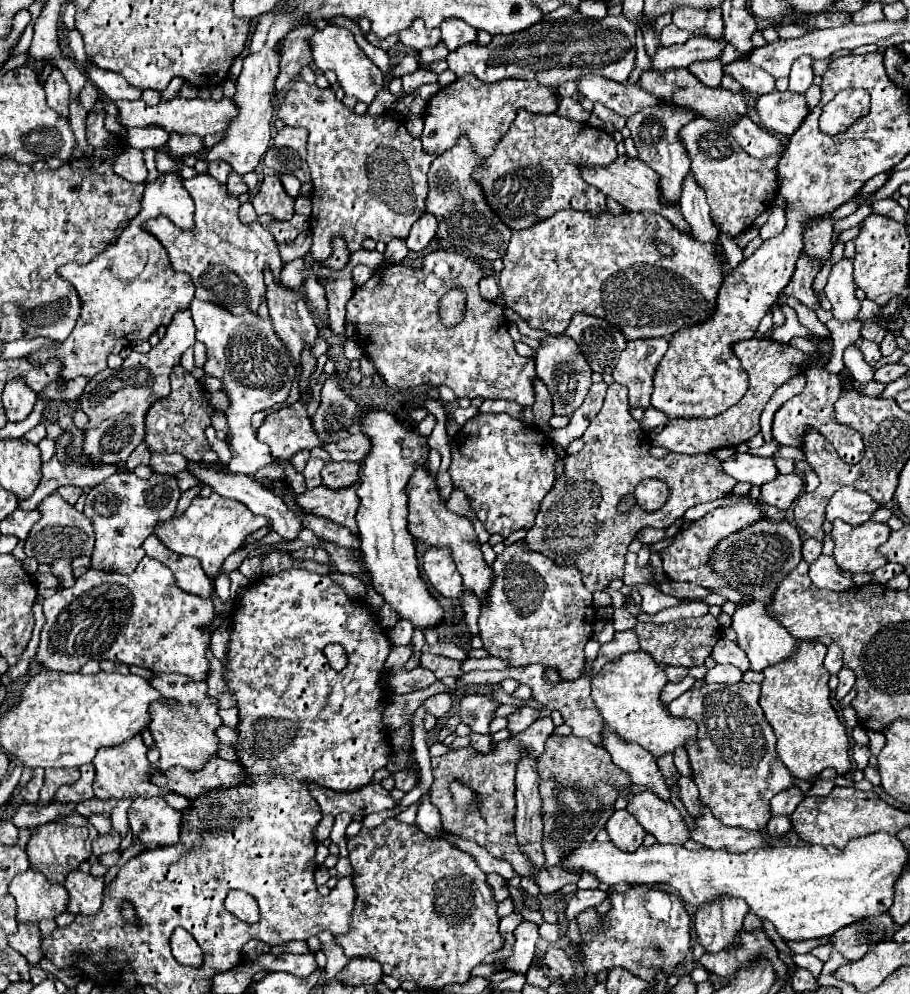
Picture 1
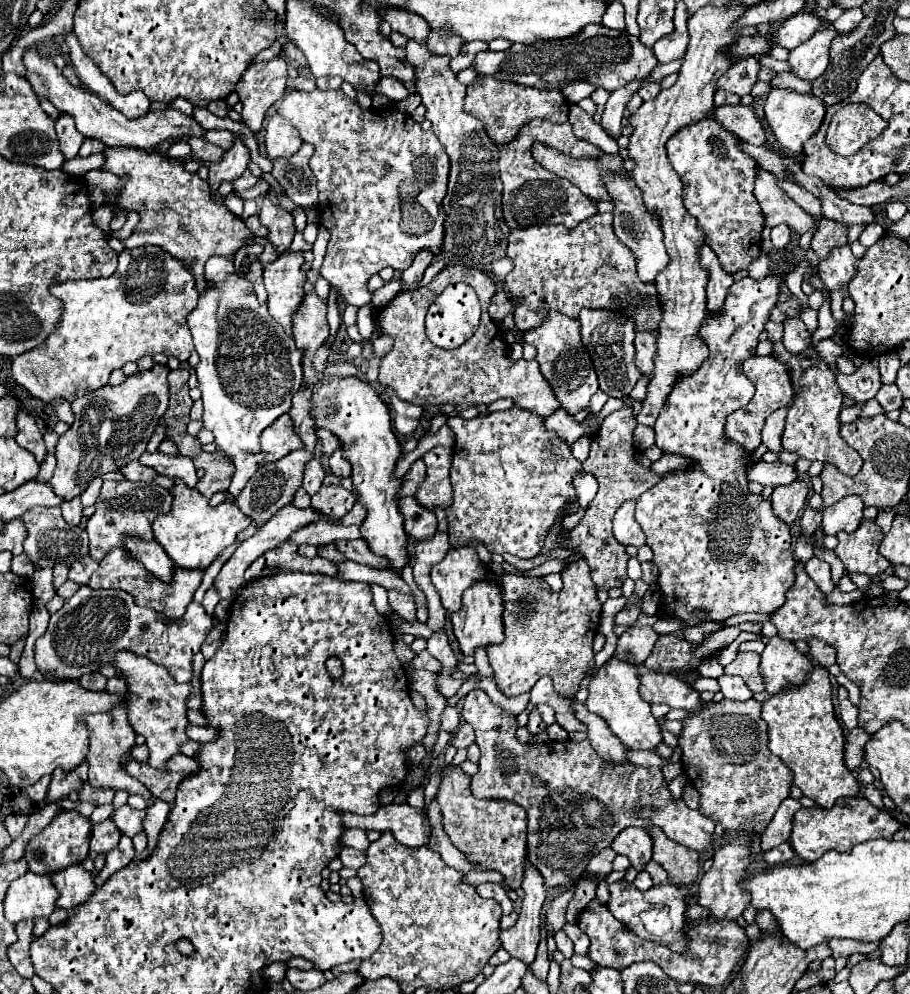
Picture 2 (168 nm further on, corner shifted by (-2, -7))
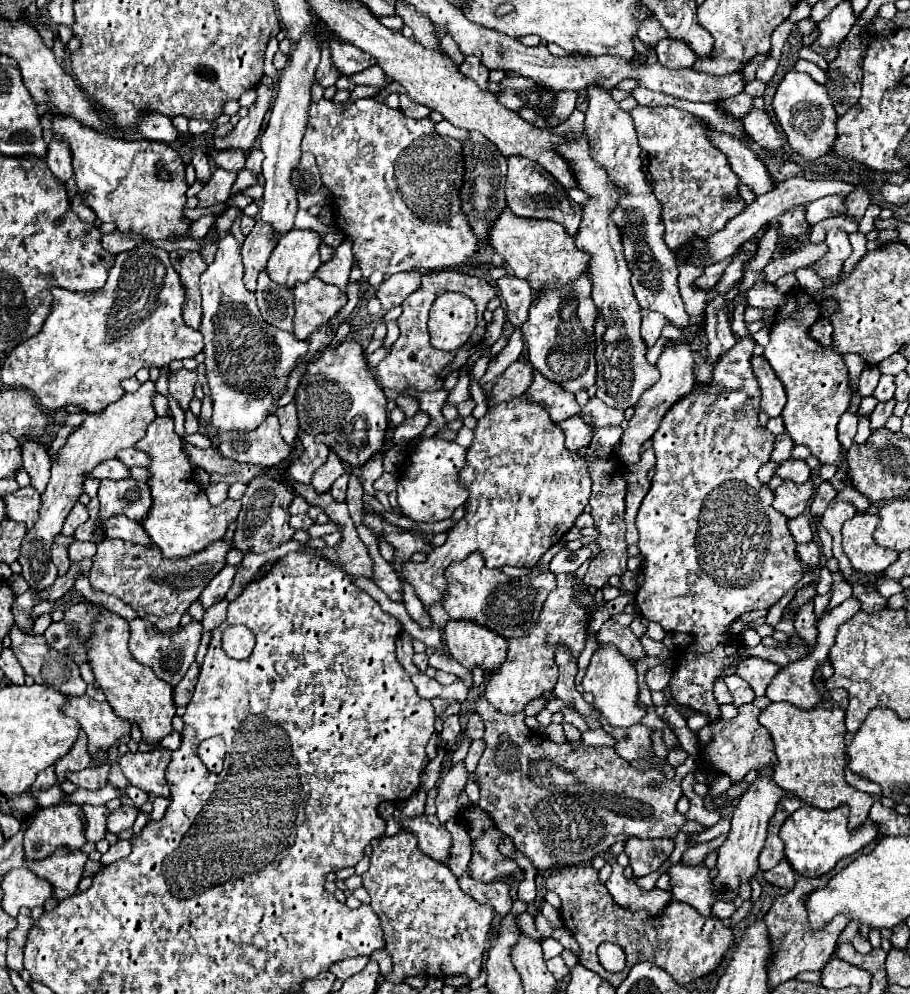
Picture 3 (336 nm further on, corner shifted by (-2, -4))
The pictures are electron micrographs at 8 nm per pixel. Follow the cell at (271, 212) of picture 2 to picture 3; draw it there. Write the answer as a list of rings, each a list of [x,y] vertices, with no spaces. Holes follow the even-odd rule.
[[[258,220],[254,230],[248,234],[248,238],[242,244],[242,260],[246,268],[244,284],[250,290],[256,288],[256,278],[260,274],[260,268],[266,268],[272,248],[276,248],[276,240],[272,240],[272,228],[268,228],[268,224]]]

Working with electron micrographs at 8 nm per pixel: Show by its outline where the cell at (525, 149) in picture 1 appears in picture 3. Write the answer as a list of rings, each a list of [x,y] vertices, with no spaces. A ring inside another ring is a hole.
[[[510,156],[508,158],[508,176],[506,176],[506,202],[512,214],[524,216],[524,218],[540,218],[540,220],[554,220],[566,228],[568,234],[576,234],[582,220],[582,206],[576,204],[564,186],[548,176],[544,168],[540,168],[536,162]]]

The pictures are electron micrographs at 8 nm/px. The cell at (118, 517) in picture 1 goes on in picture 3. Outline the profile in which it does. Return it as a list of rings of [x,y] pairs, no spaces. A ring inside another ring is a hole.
[[[134,478],[128,480],[100,480],[98,490],[100,500],[100,512],[96,522],[96,538],[106,538],[104,532],[104,520],[112,516],[128,516],[130,520],[142,522],[150,508],[152,508],[152,494],[146,482],[138,482]]]

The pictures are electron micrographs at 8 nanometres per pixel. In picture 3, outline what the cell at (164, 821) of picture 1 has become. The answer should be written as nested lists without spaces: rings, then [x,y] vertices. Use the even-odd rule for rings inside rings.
[[[120,806],[118,810],[110,812],[110,816],[108,816],[108,832],[112,832],[112,834],[118,836],[120,832],[132,828],[138,812],[140,810],[136,806]]]

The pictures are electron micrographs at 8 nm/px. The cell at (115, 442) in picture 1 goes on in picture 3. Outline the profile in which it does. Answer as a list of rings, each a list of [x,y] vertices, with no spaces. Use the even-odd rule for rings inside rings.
[[[146,380],[140,384],[140,388],[136,392],[126,392],[120,400],[108,404],[108,408],[104,408],[96,414],[84,412],[86,414],[84,422],[68,436],[66,444],[54,456],[52,476],[42,494],[40,520],[24,536],[20,558],[18,558],[18,562],[22,564],[22,576],[26,578],[26,582],[30,584],[32,590],[44,590],[44,588],[52,586],[52,582],[58,578],[56,566],[50,560],[52,538],[62,530],[66,516],[78,502],[80,494],[84,492],[82,484],[88,478],[88,472],[92,472],[92,468],[96,468],[96,464],[116,458],[116,452],[120,452],[124,448],[134,448],[136,442],[144,436],[148,424],[156,418],[156,410],[152,406],[154,396],[156,396],[156,382]]]

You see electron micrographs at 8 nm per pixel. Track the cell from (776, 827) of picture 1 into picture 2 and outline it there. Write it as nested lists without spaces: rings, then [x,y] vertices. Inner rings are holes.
[[[782,843],[780,847],[764,853],[764,861],[766,861],[766,865],[770,865],[770,867],[784,865],[784,863],[788,863],[792,857],[794,857],[794,851],[792,851],[790,843]]]

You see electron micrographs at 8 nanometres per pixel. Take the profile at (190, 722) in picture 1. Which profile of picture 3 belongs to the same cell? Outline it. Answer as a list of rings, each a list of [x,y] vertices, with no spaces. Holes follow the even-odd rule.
[[[102,612],[98,618],[98,624],[92,632],[92,638],[88,640],[88,662],[94,670],[96,684],[104,690],[106,700],[112,704],[114,712],[140,726],[142,740],[150,748],[158,748],[162,738],[172,732],[172,718],[176,716],[176,704],[174,704],[174,688],[160,680],[152,668],[140,664],[130,648],[128,648],[128,622],[114,612]]]

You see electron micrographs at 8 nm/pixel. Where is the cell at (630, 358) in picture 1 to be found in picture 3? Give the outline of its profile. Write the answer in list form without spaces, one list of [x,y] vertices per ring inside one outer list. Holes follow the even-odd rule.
[[[642,310],[642,338],[646,342],[646,348],[656,344],[664,326],[666,326],[666,320],[664,316],[660,316],[660,312]]]

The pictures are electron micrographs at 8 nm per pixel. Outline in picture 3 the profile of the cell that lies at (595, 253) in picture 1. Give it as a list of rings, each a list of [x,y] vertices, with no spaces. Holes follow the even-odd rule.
[[[508,208],[496,220],[490,232],[490,246],[506,260],[518,278],[530,282],[532,294],[540,296],[544,288],[562,288],[574,284],[582,274],[588,274],[588,252],[580,252],[574,244],[576,236],[568,236],[564,226],[552,220],[534,220],[514,216]]]

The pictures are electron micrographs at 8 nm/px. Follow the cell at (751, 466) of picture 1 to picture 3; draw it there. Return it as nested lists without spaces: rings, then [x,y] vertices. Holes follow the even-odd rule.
[[[790,458],[790,460],[780,462],[780,466],[776,468],[774,474],[780,476],[782,480],[792,480],[796,484],[802,484],[802,482],[806,482],[810,478],[810,468],[806,466],[804,460],[792,460]]]

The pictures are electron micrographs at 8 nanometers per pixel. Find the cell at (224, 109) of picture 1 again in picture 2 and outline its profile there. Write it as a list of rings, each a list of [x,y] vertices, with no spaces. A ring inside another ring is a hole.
[[[26,49],[22,63],[26,67],[26,79],[32,85],[32,89],[36,91],[38,99],[48,99],[60,113],[66,113],[70,117],[74,117],[76,121],[76,129],[90,139],[98,139],[108,147],[136,147],[136,149],[146,149],[152,151],[154,147],[158,147],[162,141],[172,139],[172,137],[204,137],[204,129],[196,123],[196,119],[176,111],[176,109],[164,109],[164,111],[150,111],[144,119],[126,119],[120,111],[116,111],[110,103],[106,103],[104,99],[96,97],[94,93],[90,93],[86,87],[72,87],[68,83],[68,79],[62,75],[62,71],[52,63],[50,57],[34,51],[34,49]]]

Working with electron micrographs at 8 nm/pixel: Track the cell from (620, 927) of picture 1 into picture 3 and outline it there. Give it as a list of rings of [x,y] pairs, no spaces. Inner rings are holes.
[[[612,864],[612,874],[606,880],[606,888],[612,894],[614,902],[618,906],[624,906],[632,912],[648,912],[650,916],[658,916],[662,914],[662,910],[672,902],[672,892],[670,890],[660,890],[660,888],[652,888],[652,890],[644,890],[640,888],[634,880],[626,878],[622,874],[622,866]]]

